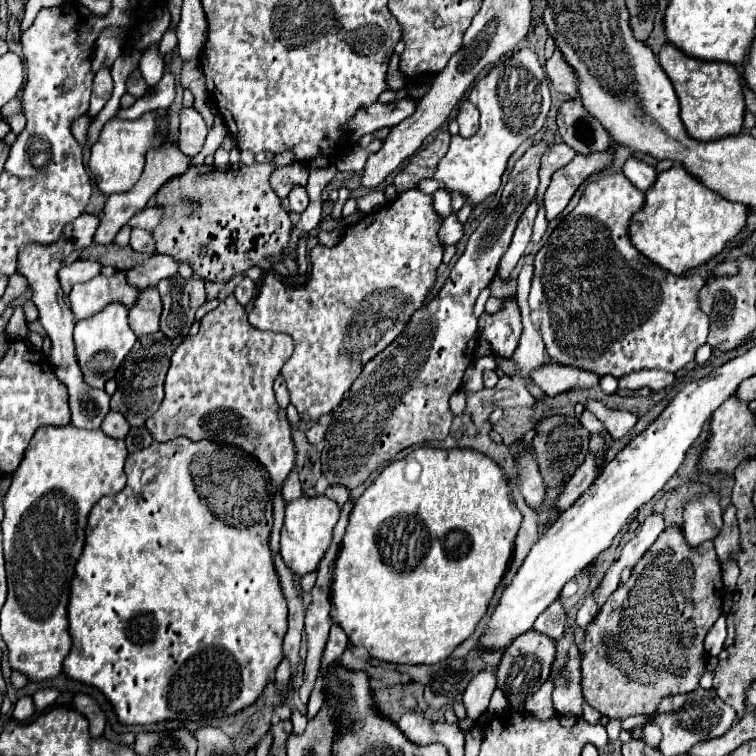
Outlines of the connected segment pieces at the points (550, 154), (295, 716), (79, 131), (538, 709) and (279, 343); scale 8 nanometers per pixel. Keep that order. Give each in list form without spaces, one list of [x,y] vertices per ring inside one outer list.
[[[564,142],[562,144],[554,144],[554,146],[548,148],[548,152],[544,152],[544,156],[542,156],[542,168],[540,168],[540,186],[536,190],[538,192],[536,194],[536,202],[540,206],[544,206],[544,192],[546,192],[548,184],[550,184],[550,176],[558,168],[566,166],[574,156],[576,156],[576,152],[572,148],[568,148]]]
[[[290,706],[290,710],[292,710],[292,724],[294,724],[294,732],[296,732],[296,734],[302,734],[304,728],[306,728],[306,724],[308,724],[308,718],[306,718],[306,714],[300,714],[296,706]]]
[[[84,114],[82,118],[78,118],[72,125],[72,134],[75,139],[83,146],[86,143],[86,126],[88,122],[91,122],[92,118],[87,114]]]
[[[546,680],[542,686],[540,686],[540,690],[532,696],[532,698],[528,698],[526,700],[526,710],[530,712],[530,714],[534,714],[534,716],[540,716],[540,718],[548,718],[548,716],[552,716],[552,714],[556,714],[556,710],[552,708],[552,682],[550,680]]]
[[[228,296],[218,304],[216,310],[208,312],[200,322],[200,332],[184,340],[172,354],[170,370],[164,384],[164,400],[160,408],[146,420],[146,428],[158,442],[168,442],[176,436],[186,436],[190,440],[214,440],[218,444],[234,444],[244,448],[248,454],[260,460],[274,486],[282,486],[296,462],[296,450],[292,444],[290,422],[286,410],[282,410],[274,398],[272,384],[280,374],[284,362],[292,356],[292,338],[276,332],[262,332],[248,324],[248,314],[244,306],[238,304],[234,296]]]

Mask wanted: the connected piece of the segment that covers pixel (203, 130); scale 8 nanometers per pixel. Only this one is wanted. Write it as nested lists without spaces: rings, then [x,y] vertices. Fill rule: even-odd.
[[[182,108],[180,112],[180,136],[178,136],[178,148],[186,156],[196,156],[206,140],[208,128],[204,118],[196,108]]]

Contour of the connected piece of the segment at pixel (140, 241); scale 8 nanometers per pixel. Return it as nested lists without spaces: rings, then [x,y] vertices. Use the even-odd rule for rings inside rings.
[[[132,228],[130,246],[140,254],[154,254],[156,252],[156,244],[154,244],[152,232],[146,232],[146,230],[140,230],[140,228]]]

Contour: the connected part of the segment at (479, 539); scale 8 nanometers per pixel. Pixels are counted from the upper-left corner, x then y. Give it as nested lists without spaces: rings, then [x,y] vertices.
[[[418,448],[412,450],[406,458],[392,462],[388,468],[382,470],[382,474],[366,488],[366,492],[354,502],[346,534],[342,538],[342,548],[338,552],[334,572],[332,572],[332,612],[330,618],[336,622],[348,636],[354,648],[366,648],[370,658],[392,662],[392,664],[436,664],[442,662],[462,640],[466,640],[480,618],[488,610],[488,602],[494,596],[494,590],[498,582],[502,580],[510,558],[514,550],[514,538],[520,528],[522,514],[518,512],[512,488],[506,482],[502,468],[488,456],[476,452],[476,450],[440,450],[440,448]]]

